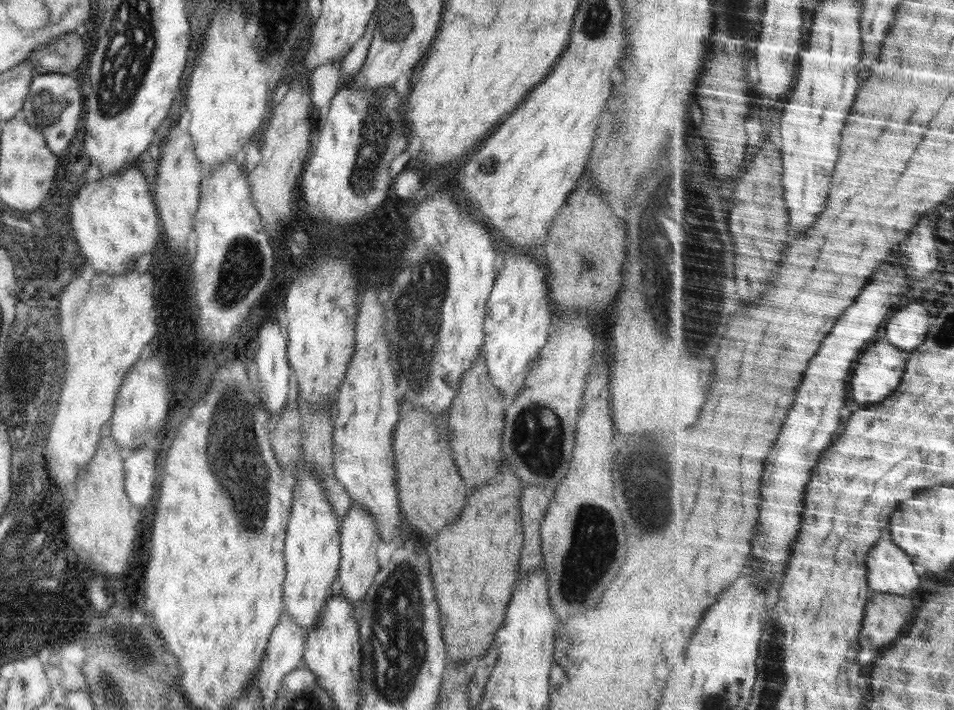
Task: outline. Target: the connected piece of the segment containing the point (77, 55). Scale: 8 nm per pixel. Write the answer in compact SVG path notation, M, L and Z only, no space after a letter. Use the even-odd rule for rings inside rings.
M69 32L36 47L29 54L29 61L34 72L46 74L50 71L60 74L69 74L76 71L86 54L84 39L78 33Z

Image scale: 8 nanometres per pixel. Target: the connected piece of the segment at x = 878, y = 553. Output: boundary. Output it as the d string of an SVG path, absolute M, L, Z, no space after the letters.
M882 540L870 554L872 590L892 594L914 594L922 586L916 572L916 558L906 554L892 540Z

